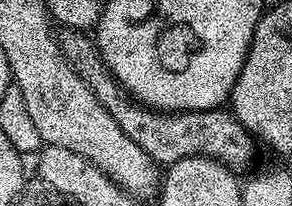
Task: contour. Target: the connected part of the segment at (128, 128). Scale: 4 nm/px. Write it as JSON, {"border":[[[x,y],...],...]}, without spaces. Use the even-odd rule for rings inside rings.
{"border":[[[64,28],[57,38],[61,53],[71,63],[75,73],[91,87],[96,98],[106,107],[107,113],[115,119],[123,133],[139,143],[139,147],[143,147],[143,151],[147,151],[147,155],[151,155],[158,166],[168,167],[179,163],[179,159],[188,157],[209,157],[234,171],[242,171],[241,169],[252,163],[255,138],[237,122],[232,112],[220,108],[190,113],[158,113],[129,97],[103,63],[97,52],[96,42],[86,32]]]}

